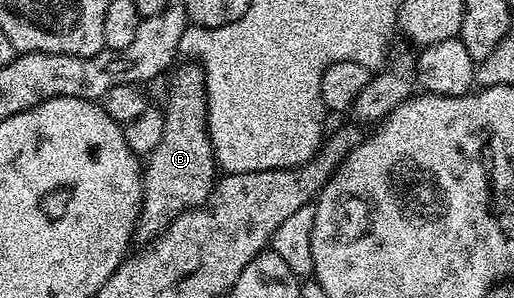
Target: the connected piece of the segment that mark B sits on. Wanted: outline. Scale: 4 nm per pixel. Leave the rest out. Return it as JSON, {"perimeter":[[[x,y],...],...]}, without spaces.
{"perimeter":[[[194,60],[182,64],[184,66],[176,65],[170,71],[161,144],[146,155],[143,166],[143,203],[139,209],[139,222],[135,225],[135,238],[143,244],[155,241],[177,215],[204,205],[217,181],[215,149],[207,131],[207,89],[203,67]]]}

